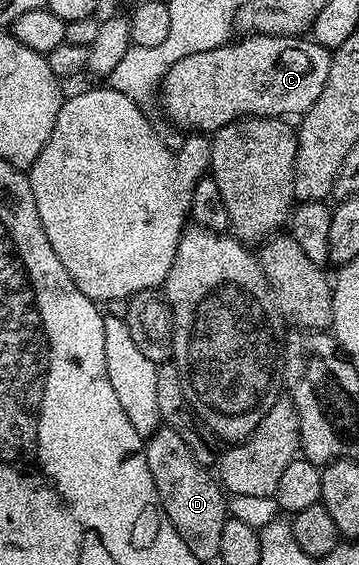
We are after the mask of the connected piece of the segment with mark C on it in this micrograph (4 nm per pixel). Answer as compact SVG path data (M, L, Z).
M251 34L241 40L243 42L231 40L220 48L186 56L172 64L170 71L163 76L160 87L162 110L176 125L190 130L186 132L213 132L245 117L285 119L290 116L286 114L302 116L323 92L331 59L327 47L306 36L281 38L271 34Z

